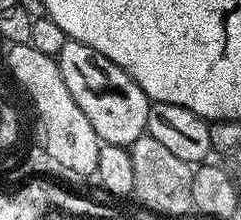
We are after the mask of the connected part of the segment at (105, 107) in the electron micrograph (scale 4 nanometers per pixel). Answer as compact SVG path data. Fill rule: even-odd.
M69 38L56 59L68 94L72 94L76 106L84 110L84 118L92 122L92 130L96 130L101 143L130 148L138 138L147 135L146 123L152 102L133 78L116 66L116 62L104 58L104 54L92 50L92 46Z

